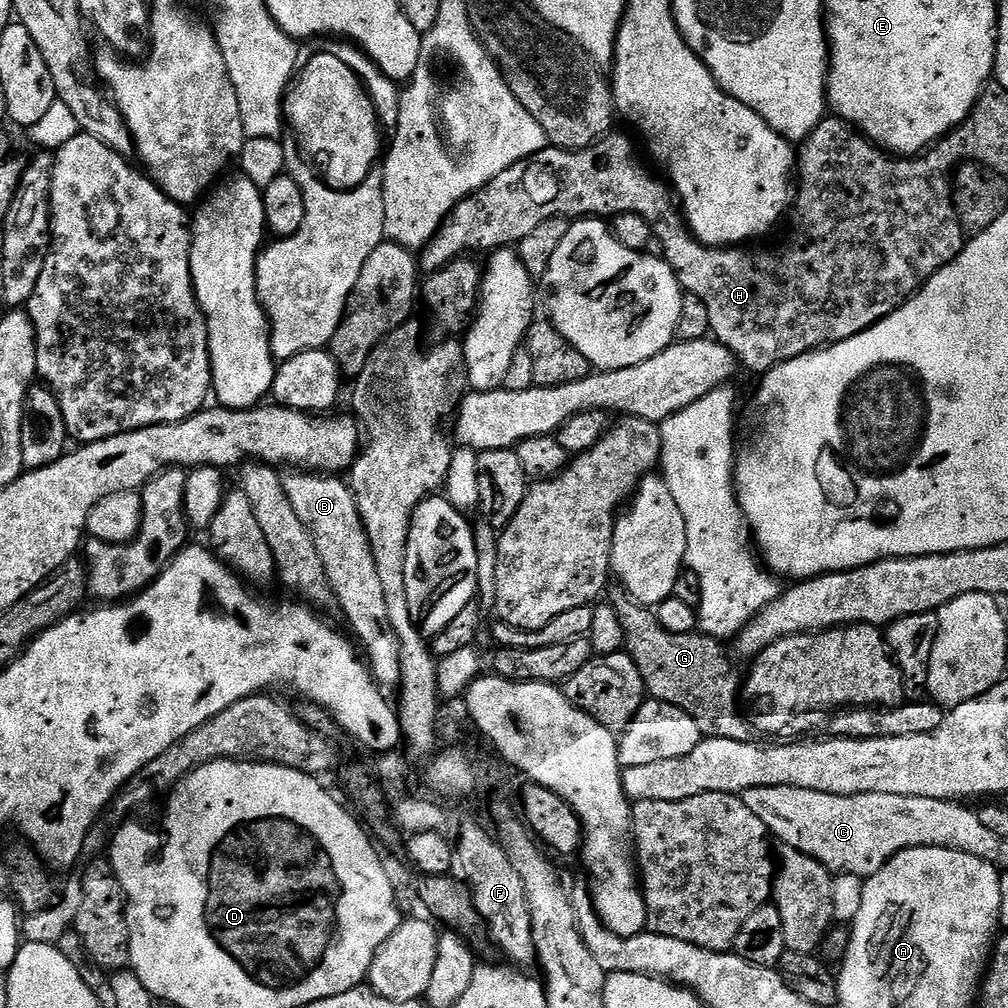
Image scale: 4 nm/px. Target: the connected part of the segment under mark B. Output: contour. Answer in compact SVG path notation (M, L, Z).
M311 470L289 472L292 473L285 475L283 481L290 504L318 546L318 554L324 563L324 572L329 578L335 601L348 618L357 636L355 639L361 644L373 680L381 689L399 689L398 634L394 634L394 626L390 624L386 593L382 591L382 581L378 578L374 550L370 550L370 538L358 514L351 487L332 474L317 474Z

